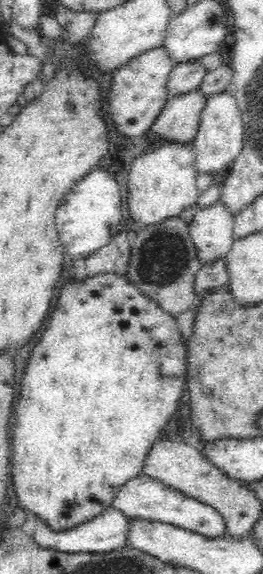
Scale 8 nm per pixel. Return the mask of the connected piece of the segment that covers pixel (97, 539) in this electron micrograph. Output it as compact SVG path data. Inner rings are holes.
M111 507L105 509L105 511L97 517L93 517L91 521L69 529L69 531L59 531L59 533L55 533L50 531L50 529L44 525L44 521L38 519L37 516L35 518L33 539L35 542L39 542L39 545L45 546L45 548L55 549L65 553L111 553L111 551L117 549L128 548L127 541L129 541L129 535L131 535L133 520L131 516L125 515L123 511Z

